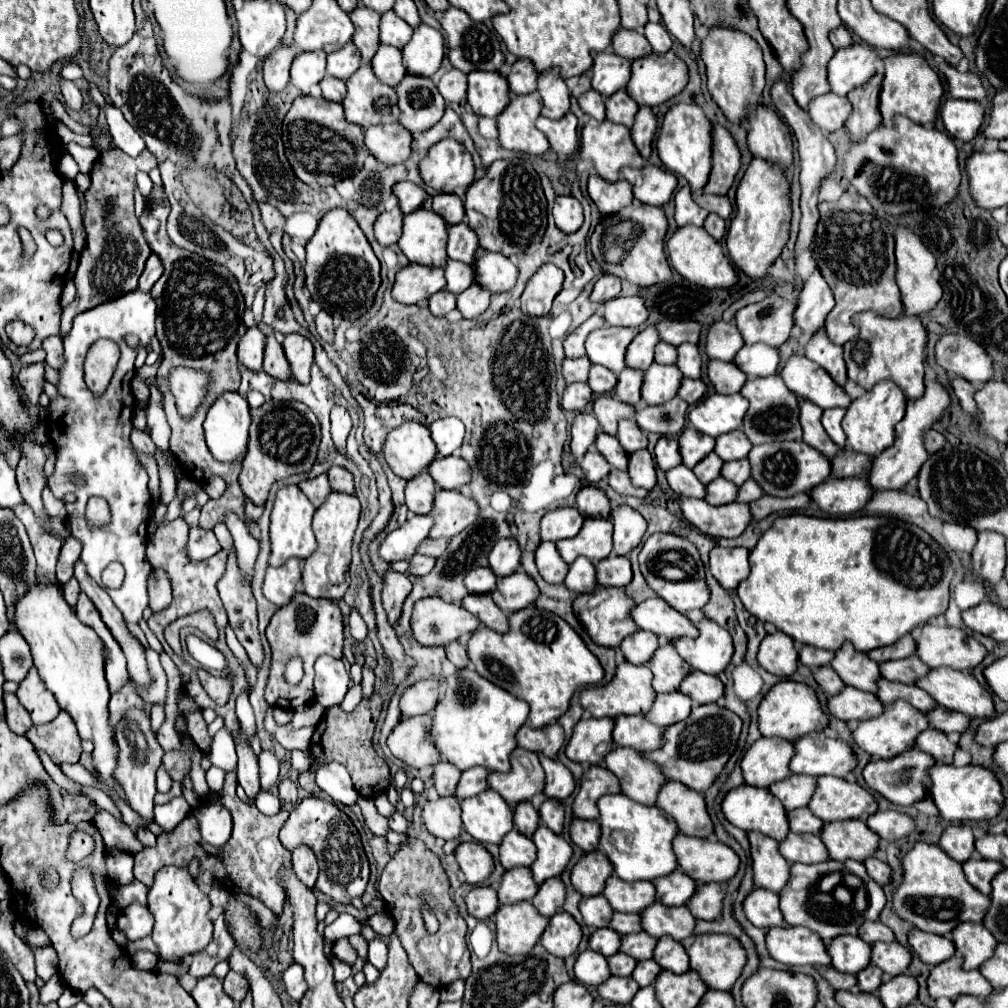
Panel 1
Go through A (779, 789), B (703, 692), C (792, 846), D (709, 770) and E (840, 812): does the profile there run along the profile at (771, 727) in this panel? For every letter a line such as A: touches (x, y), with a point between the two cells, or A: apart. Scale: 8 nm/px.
A: apart
B: apart
C: apart
D: apart
E: apart

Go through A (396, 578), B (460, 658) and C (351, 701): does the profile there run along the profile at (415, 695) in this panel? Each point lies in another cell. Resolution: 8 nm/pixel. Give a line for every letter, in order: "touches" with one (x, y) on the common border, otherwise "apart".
A: apart
B: apart
C: apart

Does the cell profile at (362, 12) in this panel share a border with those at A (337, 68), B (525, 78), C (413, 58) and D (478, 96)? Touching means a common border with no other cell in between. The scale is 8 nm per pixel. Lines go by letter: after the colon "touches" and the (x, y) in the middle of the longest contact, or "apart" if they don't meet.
A: touches (358, 50)
B: apart
C: apart
D: apart

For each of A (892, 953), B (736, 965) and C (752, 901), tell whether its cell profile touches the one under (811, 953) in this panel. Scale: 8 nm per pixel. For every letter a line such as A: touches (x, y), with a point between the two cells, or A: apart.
A: apart
B: apart
C: touches (776, 926)

